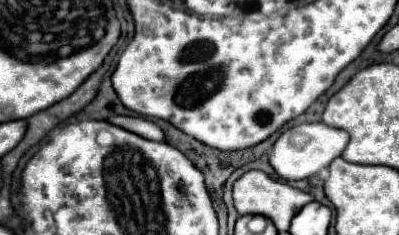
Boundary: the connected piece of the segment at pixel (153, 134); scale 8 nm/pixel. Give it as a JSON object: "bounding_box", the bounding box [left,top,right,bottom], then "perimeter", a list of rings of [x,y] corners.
{"bounding_box":[107,115,163,141],"perimeter":[[[115,115],[115,117],[109,117],[107,121],[109,121],[111,125],[117,125],[117,127],[123,127],[123,129],[127,129],[127,131],[133,131],[135,135],[141,135],[141,137],[145,137],[145,139],[163,141],[163,131],[161,131],[155,123],[151,123],[151,121],[143,119],[143,117]]]}

